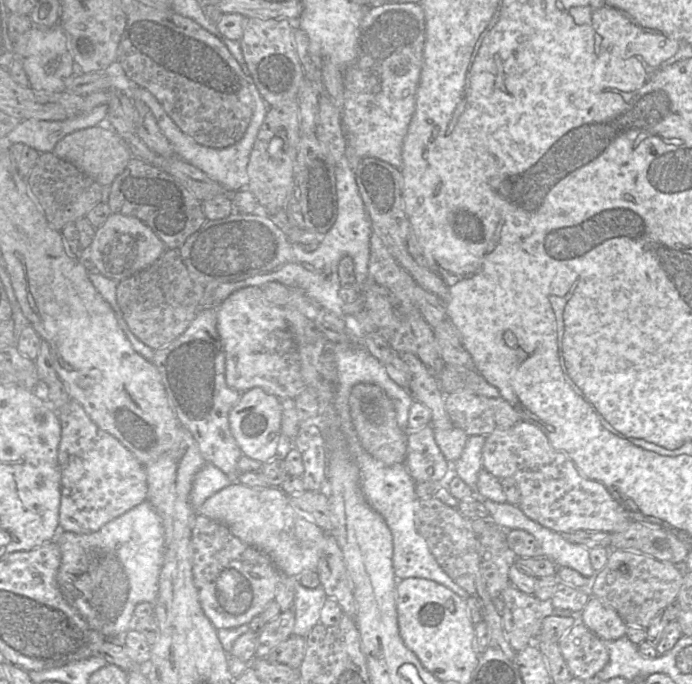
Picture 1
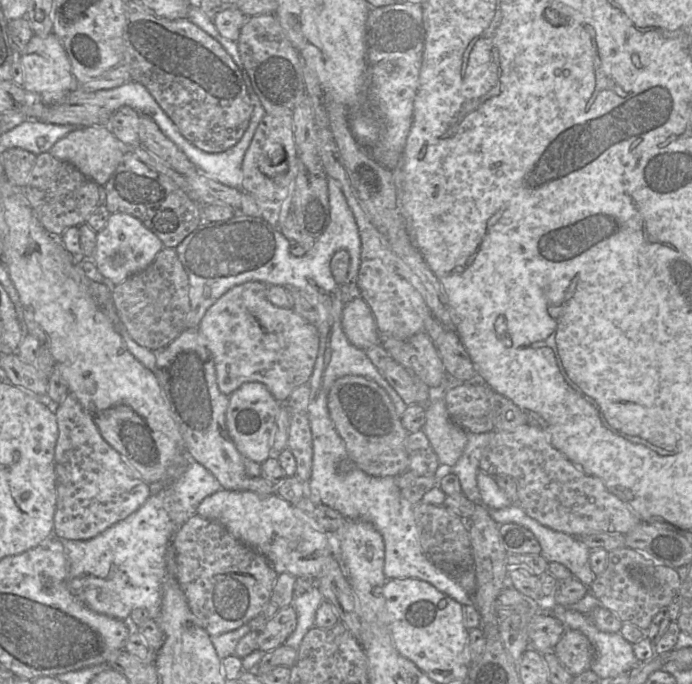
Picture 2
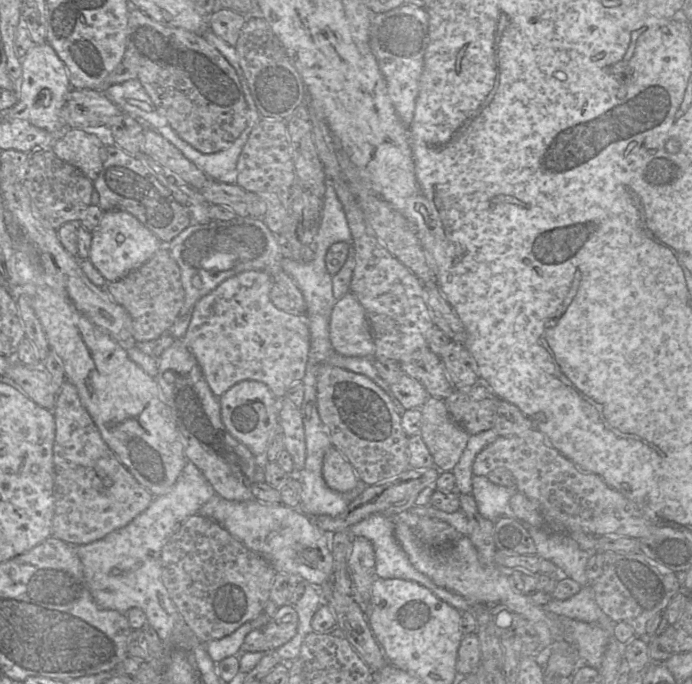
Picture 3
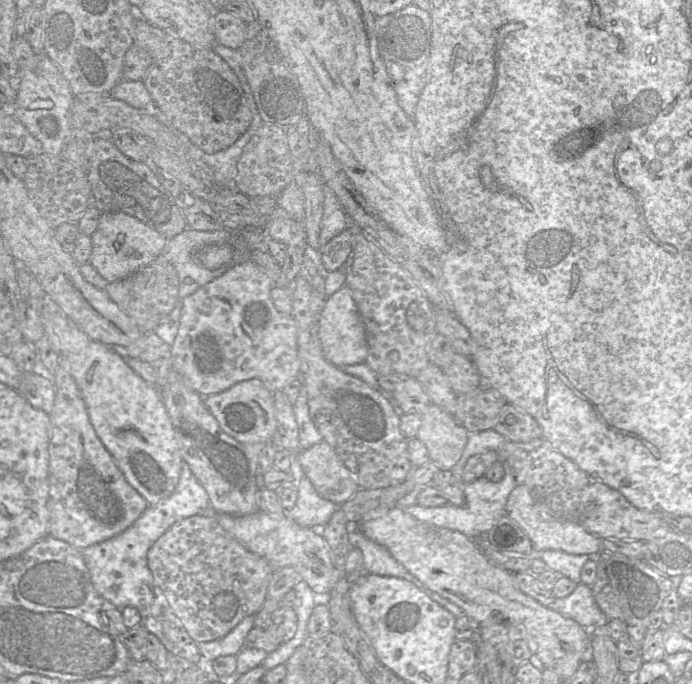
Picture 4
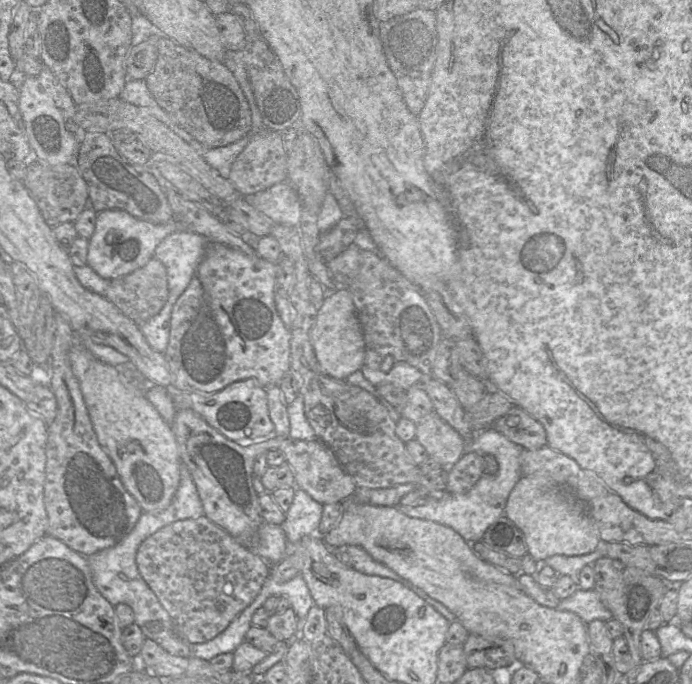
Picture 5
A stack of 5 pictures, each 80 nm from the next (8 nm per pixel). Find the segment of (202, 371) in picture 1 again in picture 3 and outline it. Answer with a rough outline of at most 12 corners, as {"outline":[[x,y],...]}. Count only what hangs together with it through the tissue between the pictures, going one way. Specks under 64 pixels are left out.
{"outline":[[183,338],[155,378],[186,459],[216,495],[254,499],[256,457],[226,429]]}

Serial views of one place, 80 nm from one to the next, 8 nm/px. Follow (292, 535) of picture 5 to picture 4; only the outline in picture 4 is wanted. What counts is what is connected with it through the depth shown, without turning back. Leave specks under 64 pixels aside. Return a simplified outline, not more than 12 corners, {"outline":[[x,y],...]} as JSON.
{"outline":[[304,475],[287,516],[325,526],[340,506],[322,498]]}

